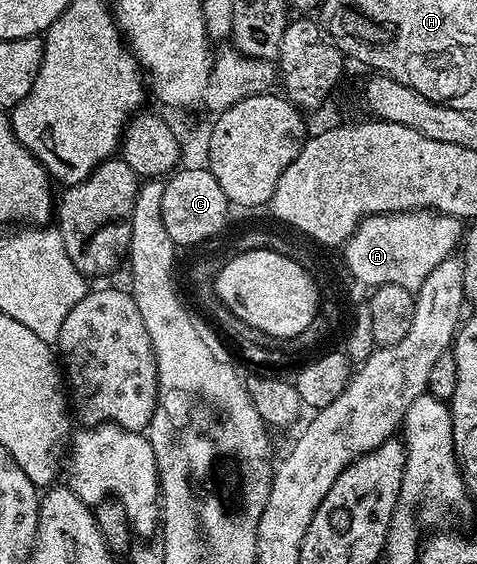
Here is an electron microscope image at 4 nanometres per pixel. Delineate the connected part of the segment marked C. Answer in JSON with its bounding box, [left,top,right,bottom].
[163,166,231,249]

